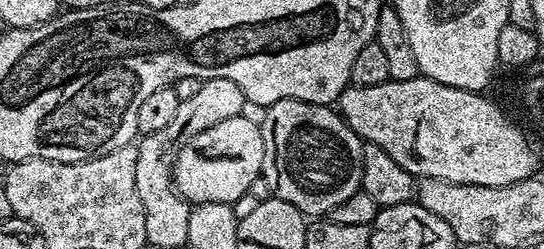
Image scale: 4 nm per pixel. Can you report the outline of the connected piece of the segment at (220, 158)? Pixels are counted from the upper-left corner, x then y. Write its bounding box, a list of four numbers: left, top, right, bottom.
[174,115,265,205]

